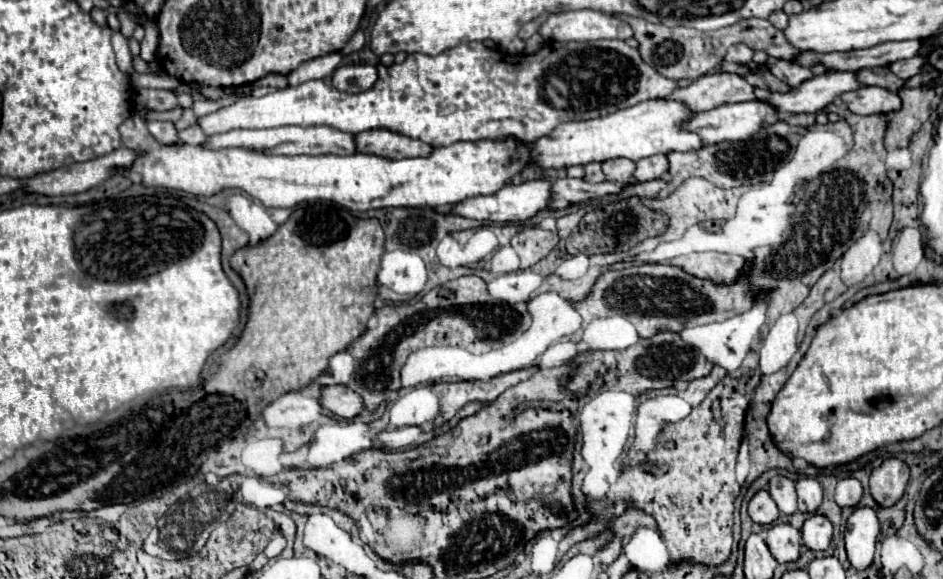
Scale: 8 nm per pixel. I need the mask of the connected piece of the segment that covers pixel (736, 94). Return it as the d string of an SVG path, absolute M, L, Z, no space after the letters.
M730 73L702 75L688 87L676 87L666 99L680 101L692 111L708 111L724 103L752 101L752 85Z

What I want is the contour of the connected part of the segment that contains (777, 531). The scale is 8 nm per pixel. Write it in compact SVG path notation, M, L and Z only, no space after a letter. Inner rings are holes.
M774 523L766 531L766 545L778 563L788 563L798 559L800 555L798 539L800 539L800 531L794 529L790 523Z

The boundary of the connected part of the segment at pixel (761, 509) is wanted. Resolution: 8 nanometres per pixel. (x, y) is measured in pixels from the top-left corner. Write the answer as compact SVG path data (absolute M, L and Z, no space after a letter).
M760 489L748 503L748 513L750 519L754 523L760 525L768 525L774 523L778 519L778 505L774 503L774 499L770 497L770 493L766 489Z

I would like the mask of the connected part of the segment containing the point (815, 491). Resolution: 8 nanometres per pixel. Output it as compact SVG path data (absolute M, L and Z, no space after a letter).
M800 477L796 481L798 493L798 509L806 513L814 513L822 503L822 485L814 477Z

